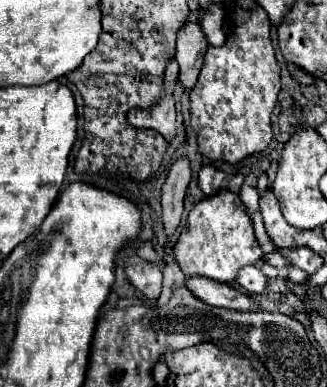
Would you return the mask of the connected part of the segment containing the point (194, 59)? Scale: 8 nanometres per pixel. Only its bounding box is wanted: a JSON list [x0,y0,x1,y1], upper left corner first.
[175,22,209,90]

